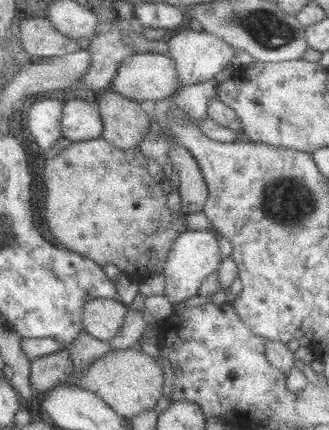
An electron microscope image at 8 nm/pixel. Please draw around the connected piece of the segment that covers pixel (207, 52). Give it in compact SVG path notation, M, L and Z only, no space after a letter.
M183 28L181 31L170 35L168 42L172 48L172 59L176 61L176 69L180 75L180 85L178 90L188 87L188 85L206 83L215 79L216 75L223 69L232 66L232 59L239 52L237 47L222 39L219 35L213 34L208 30L194 31L192 28Z

